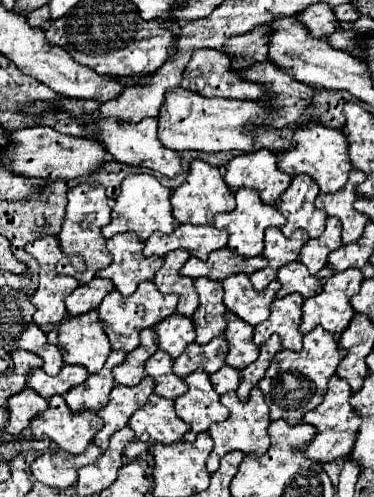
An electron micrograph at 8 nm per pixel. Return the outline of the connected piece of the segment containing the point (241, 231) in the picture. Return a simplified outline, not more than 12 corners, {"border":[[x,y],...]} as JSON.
{"border":[[239,189],[235,209],[213,223],[229,233],[227,247],[241,257],[263,251],[269,225],[285,217],[261,203],[257,191]]}

